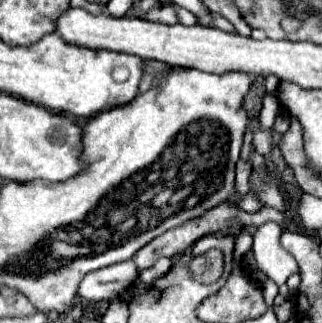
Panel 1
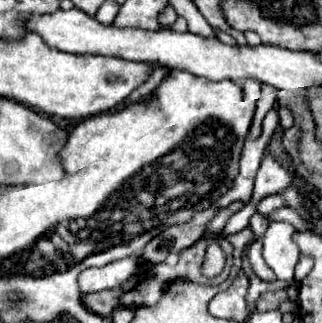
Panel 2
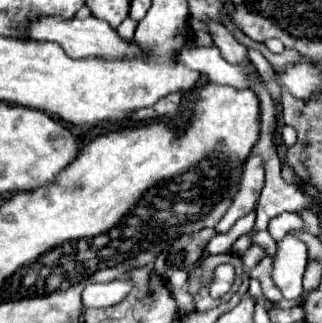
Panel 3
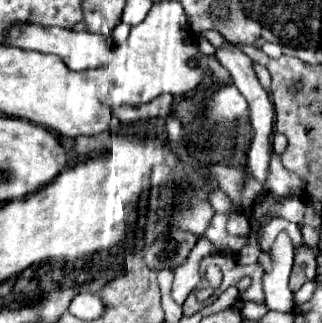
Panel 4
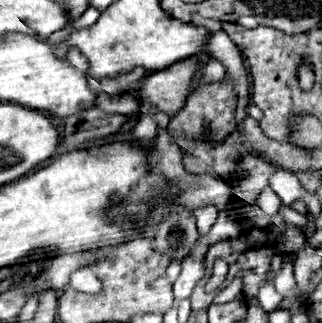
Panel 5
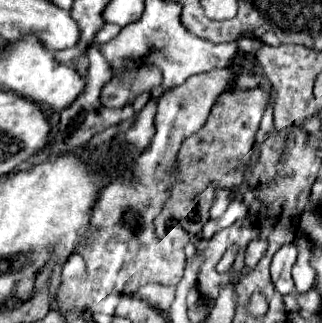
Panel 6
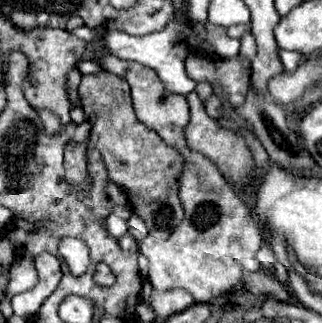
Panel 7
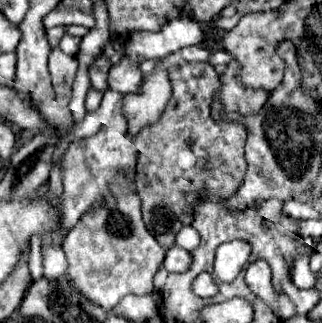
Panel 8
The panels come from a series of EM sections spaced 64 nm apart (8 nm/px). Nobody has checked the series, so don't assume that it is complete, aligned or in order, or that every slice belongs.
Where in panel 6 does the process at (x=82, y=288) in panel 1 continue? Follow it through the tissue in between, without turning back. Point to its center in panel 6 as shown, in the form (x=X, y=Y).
(x=74, y=266)

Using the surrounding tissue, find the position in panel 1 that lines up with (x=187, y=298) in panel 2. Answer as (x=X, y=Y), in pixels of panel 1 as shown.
(x=179, y=302)

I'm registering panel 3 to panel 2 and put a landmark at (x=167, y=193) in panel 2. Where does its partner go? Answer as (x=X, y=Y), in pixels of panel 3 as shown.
(x=174, y=211)

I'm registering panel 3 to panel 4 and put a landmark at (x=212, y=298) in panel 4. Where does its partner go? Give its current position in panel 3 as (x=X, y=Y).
(x=226, y=295)

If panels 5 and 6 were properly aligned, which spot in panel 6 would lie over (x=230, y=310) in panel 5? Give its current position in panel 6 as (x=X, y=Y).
(x=241, y=289)

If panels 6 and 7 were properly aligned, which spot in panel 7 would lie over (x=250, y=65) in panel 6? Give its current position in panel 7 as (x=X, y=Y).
(x=95, y=54)

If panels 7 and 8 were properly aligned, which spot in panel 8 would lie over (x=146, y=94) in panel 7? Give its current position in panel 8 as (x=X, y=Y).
(x=157, y=89)

